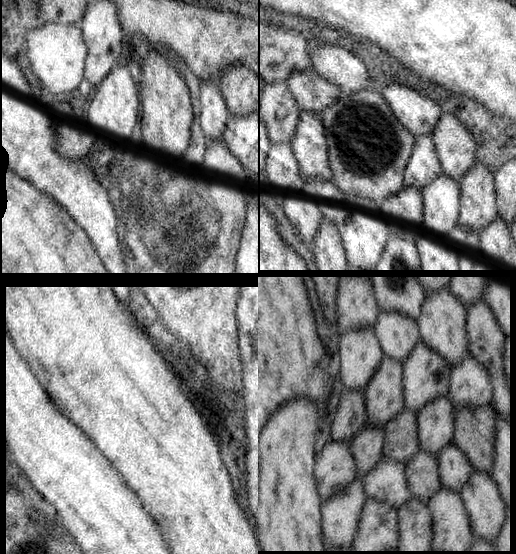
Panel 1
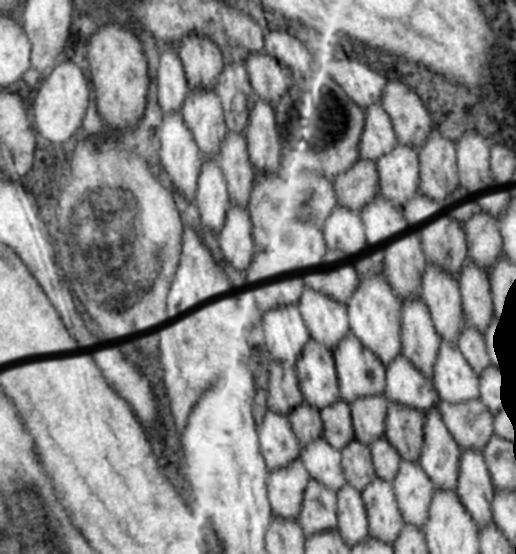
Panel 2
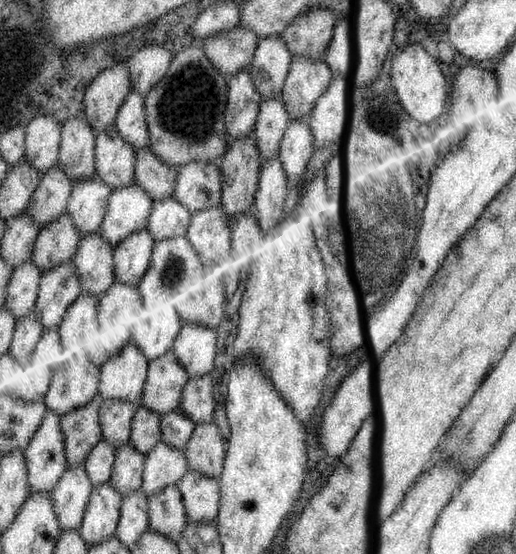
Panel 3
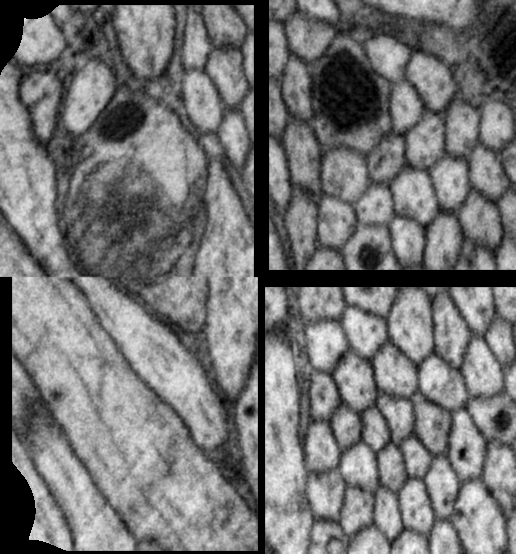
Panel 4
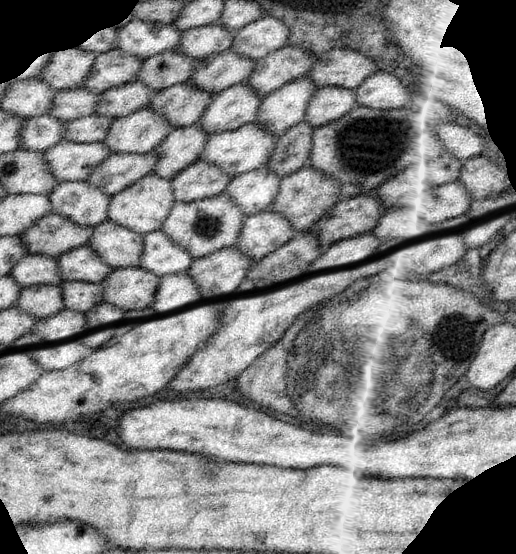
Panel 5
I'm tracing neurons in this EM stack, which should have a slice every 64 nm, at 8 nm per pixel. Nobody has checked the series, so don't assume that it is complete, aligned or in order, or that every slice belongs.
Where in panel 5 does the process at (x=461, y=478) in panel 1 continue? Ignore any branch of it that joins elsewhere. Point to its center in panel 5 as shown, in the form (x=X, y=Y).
(x=33, y=269)

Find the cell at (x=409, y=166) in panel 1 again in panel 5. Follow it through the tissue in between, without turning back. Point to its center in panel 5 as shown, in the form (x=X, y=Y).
(x=327, y=103)

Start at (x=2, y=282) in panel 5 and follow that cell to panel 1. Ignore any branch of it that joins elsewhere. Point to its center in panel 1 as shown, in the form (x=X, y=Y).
(x=452, y=535)

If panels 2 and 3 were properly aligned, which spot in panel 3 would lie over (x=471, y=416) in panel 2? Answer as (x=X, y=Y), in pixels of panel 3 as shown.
(x=10, y=425)

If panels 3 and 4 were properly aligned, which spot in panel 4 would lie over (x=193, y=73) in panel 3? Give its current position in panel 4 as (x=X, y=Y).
(x=345, y=70)

